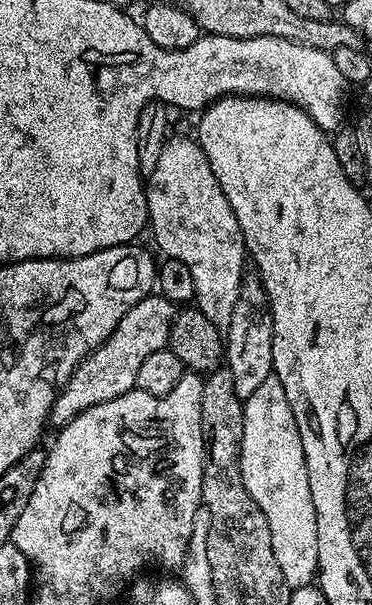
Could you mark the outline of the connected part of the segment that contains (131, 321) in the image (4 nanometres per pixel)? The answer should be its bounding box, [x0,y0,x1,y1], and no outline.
[49,294,175,430]

